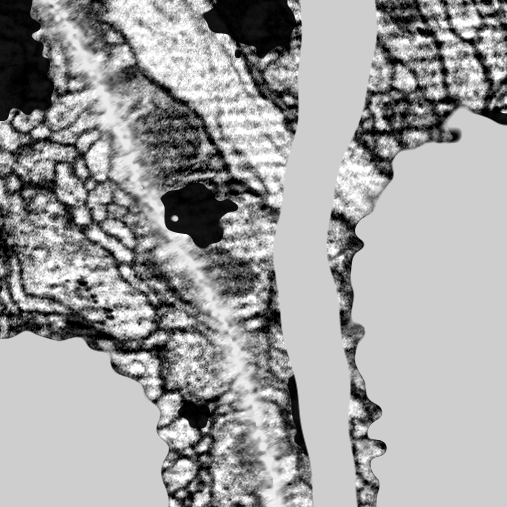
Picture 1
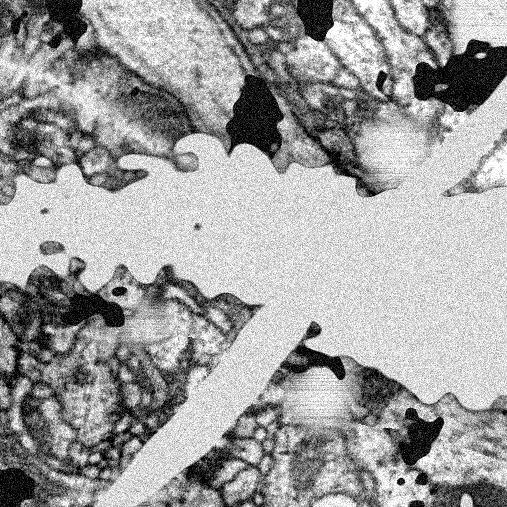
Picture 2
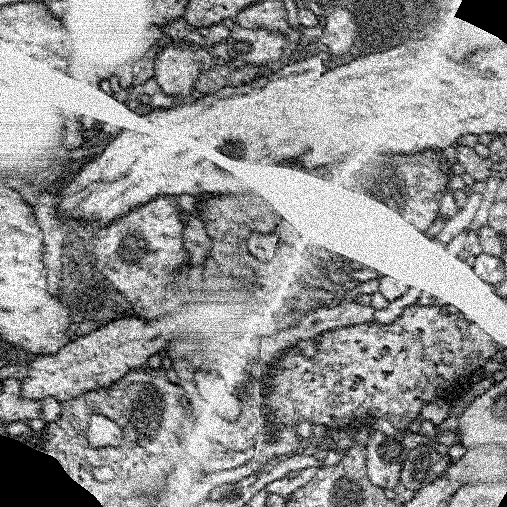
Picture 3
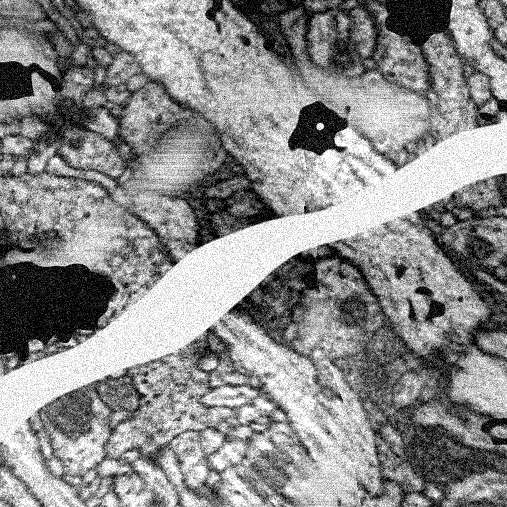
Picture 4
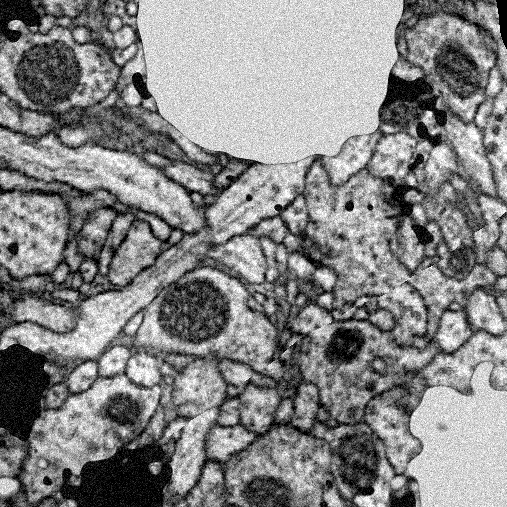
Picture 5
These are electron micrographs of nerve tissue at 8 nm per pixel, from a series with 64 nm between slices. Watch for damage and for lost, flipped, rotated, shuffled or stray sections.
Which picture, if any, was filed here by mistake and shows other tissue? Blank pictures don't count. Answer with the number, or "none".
5

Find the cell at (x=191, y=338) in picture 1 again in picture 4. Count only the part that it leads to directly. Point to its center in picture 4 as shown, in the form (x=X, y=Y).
(x=223, y=375)

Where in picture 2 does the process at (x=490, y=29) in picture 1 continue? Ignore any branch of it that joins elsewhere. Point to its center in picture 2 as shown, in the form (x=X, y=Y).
(x=437, y=39)

